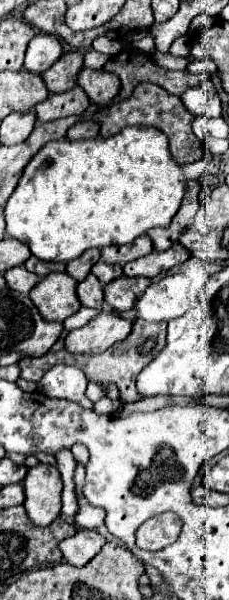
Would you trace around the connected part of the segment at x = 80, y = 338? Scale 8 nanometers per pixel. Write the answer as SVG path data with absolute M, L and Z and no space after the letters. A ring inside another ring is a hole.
M100 311L84 327L66 335L64 345L70 353L104 353L114 343L128 337L132 321L118 317L114 311Z

